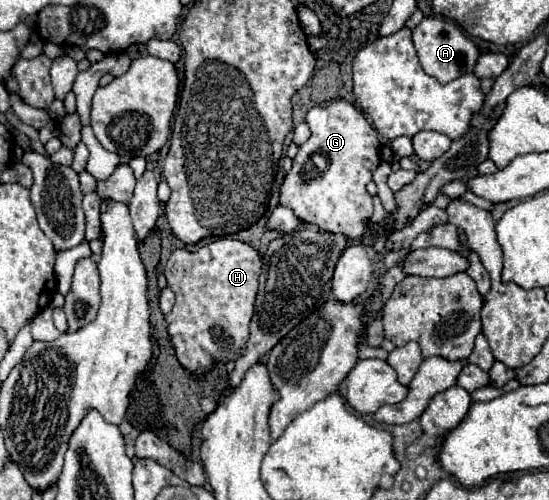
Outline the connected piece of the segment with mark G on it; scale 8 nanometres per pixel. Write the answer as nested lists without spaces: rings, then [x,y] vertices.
[[[336,100],[328,106],[316,106],[308,110],[306,124],[312,130],[312,136],[300,146],[294,158],[294,166],[284,178],[284,184],[280,188],[280,206],[292,208],[298,218],[308,224],[316,224],[326,232],[344,234],[352,240],[358,240],[360,236],[364,236],[364,222],[372,216],[372,196],[366,192],[366,186],[372,180],[374,170],[382,162],[380,138],[366,120],[366,116],[346,100]]]

